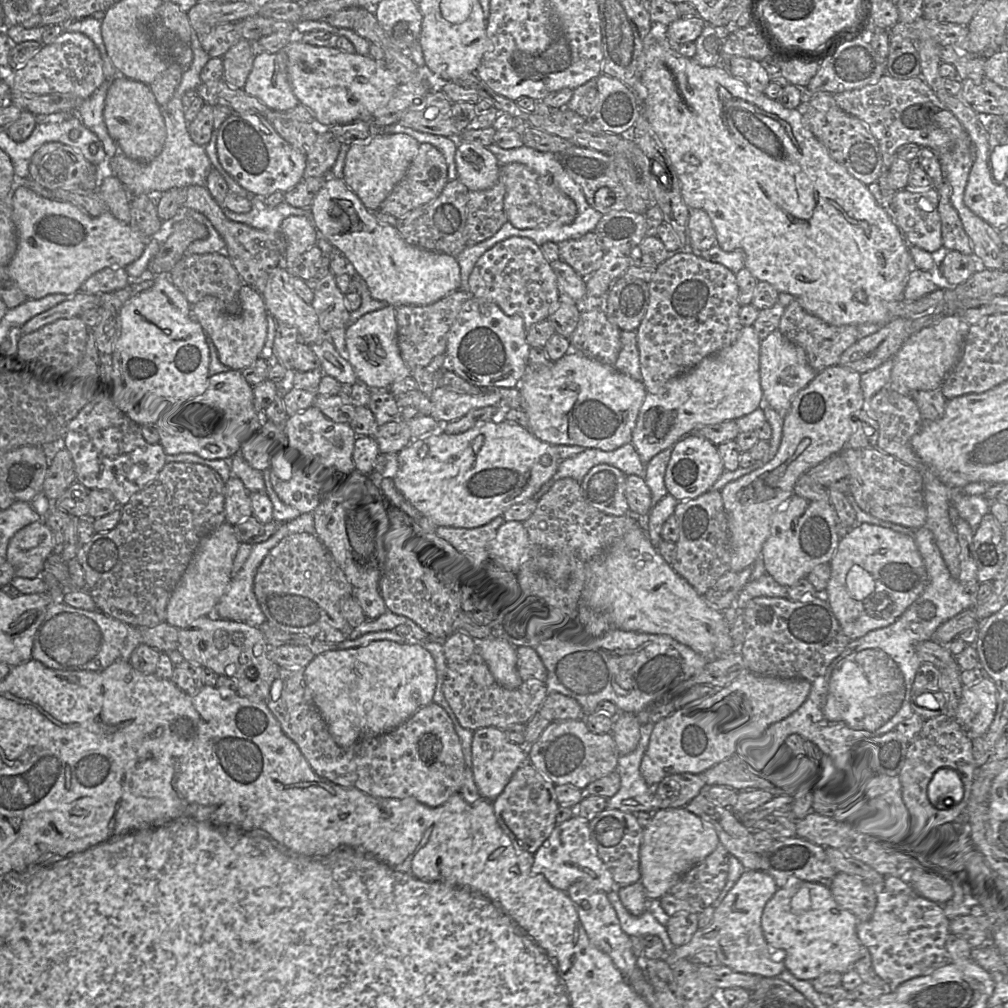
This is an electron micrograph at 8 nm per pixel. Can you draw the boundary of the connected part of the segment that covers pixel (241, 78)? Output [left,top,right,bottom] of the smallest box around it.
[222,38,254,88]

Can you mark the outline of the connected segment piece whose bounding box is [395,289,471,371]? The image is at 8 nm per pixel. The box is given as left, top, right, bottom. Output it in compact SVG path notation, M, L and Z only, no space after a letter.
M458 289L429 305L395 307L398 345L401 356L411 371L425 368L434 357L445 354L450 327L463 304L470 298L469 291Z

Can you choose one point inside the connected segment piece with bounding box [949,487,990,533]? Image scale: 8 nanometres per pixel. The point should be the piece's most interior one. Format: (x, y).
(971, 508)

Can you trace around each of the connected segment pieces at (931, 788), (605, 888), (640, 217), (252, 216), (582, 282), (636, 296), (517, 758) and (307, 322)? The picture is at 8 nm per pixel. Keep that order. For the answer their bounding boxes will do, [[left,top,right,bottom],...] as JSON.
[[925,768,963,809],[533,815,620,894],[594,210,646,256],[224,197,315,233],[550,260,586,304],[604,277,649,331],[472,727,528,801],[262,267,328,344]]

